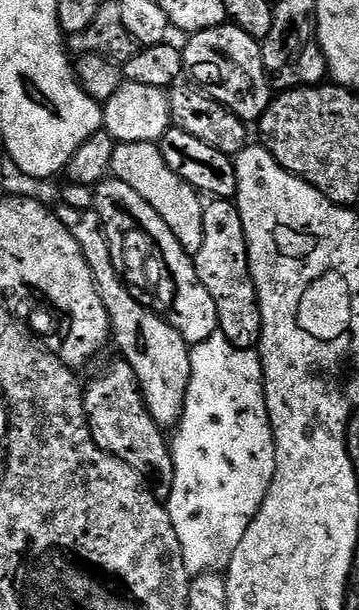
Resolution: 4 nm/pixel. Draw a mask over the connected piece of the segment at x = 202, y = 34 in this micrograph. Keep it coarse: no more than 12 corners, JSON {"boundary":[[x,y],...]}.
{"boundary":[[234,25],[182,48],[190,82],[238,119],[273,98],[260,40]]}

